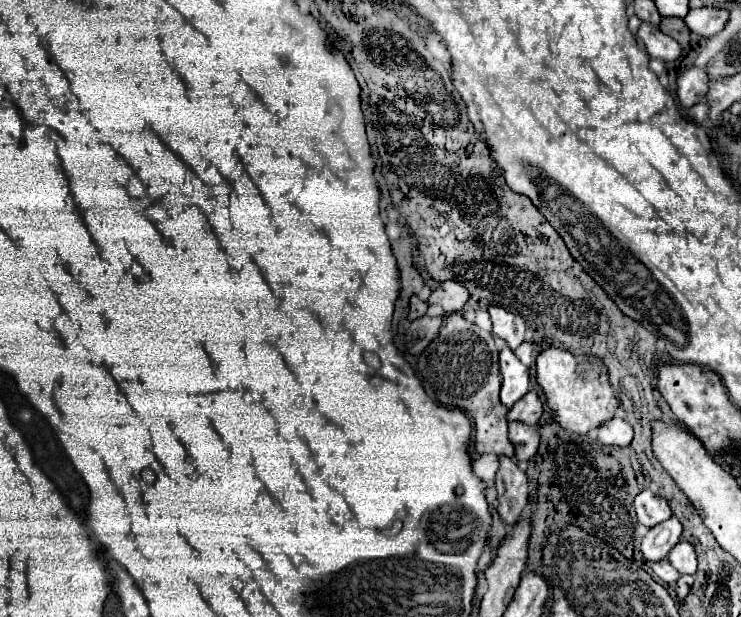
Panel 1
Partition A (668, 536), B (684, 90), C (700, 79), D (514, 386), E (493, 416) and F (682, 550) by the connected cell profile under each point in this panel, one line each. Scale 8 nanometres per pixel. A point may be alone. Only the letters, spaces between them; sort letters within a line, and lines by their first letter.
A
B C
D
E
F

